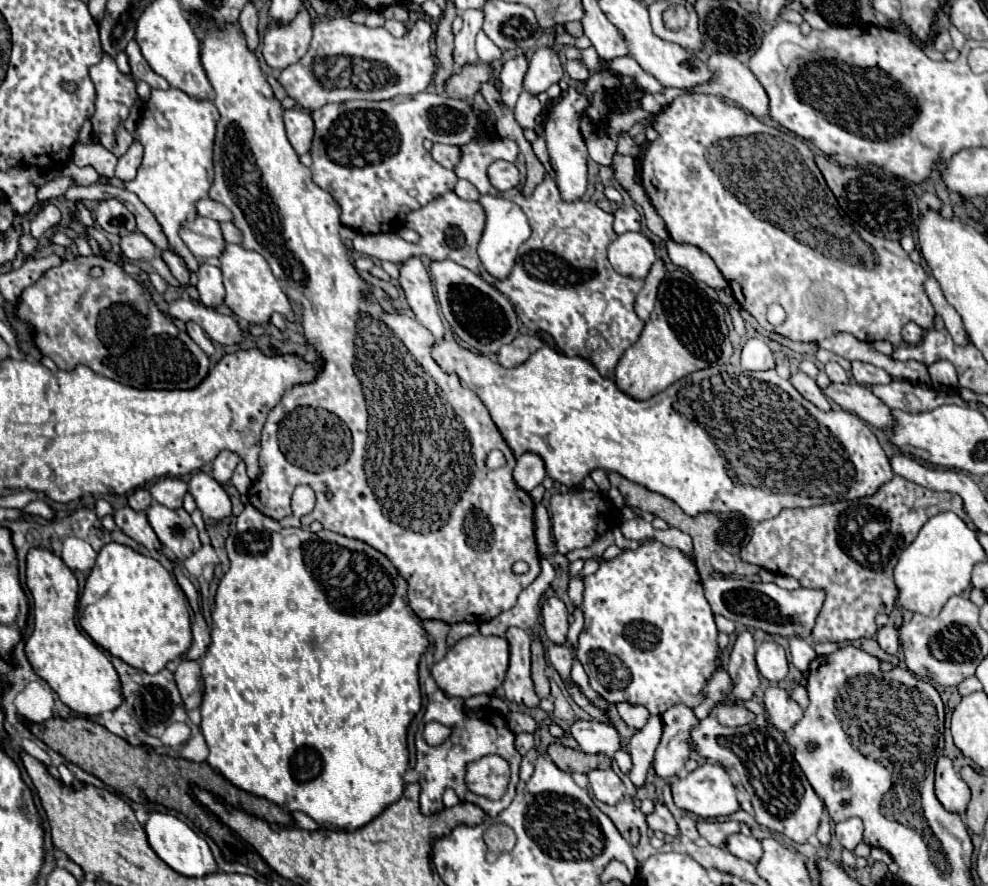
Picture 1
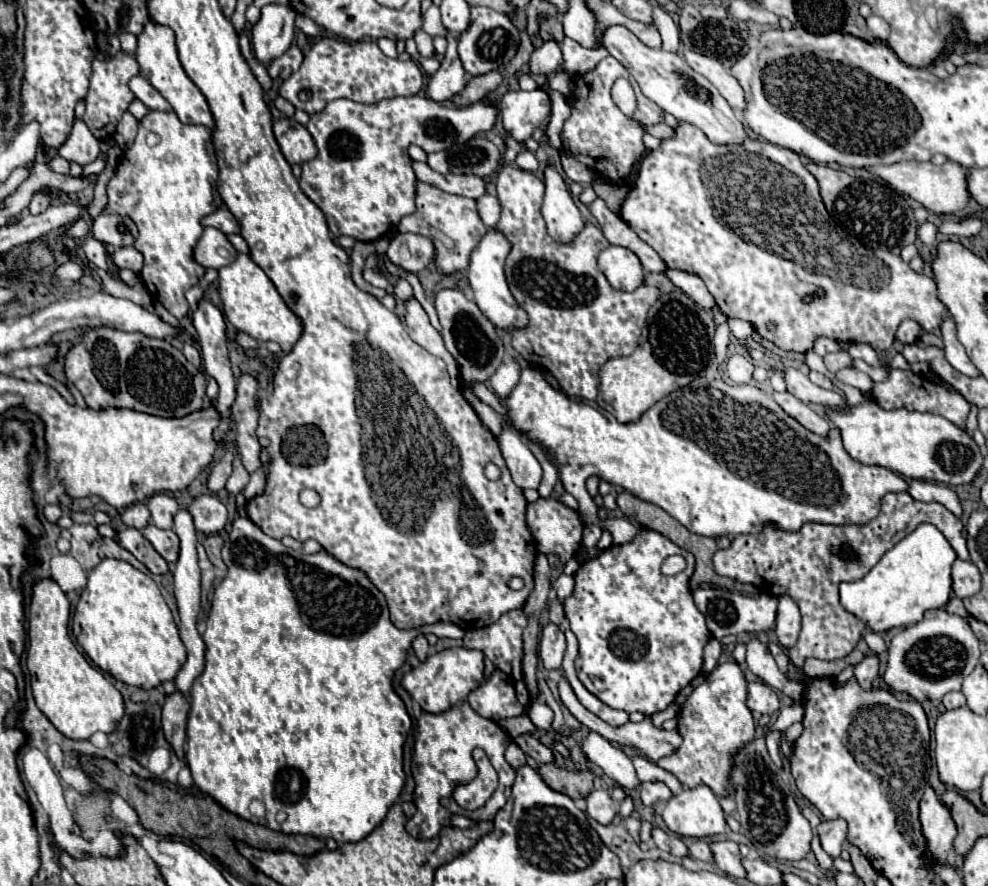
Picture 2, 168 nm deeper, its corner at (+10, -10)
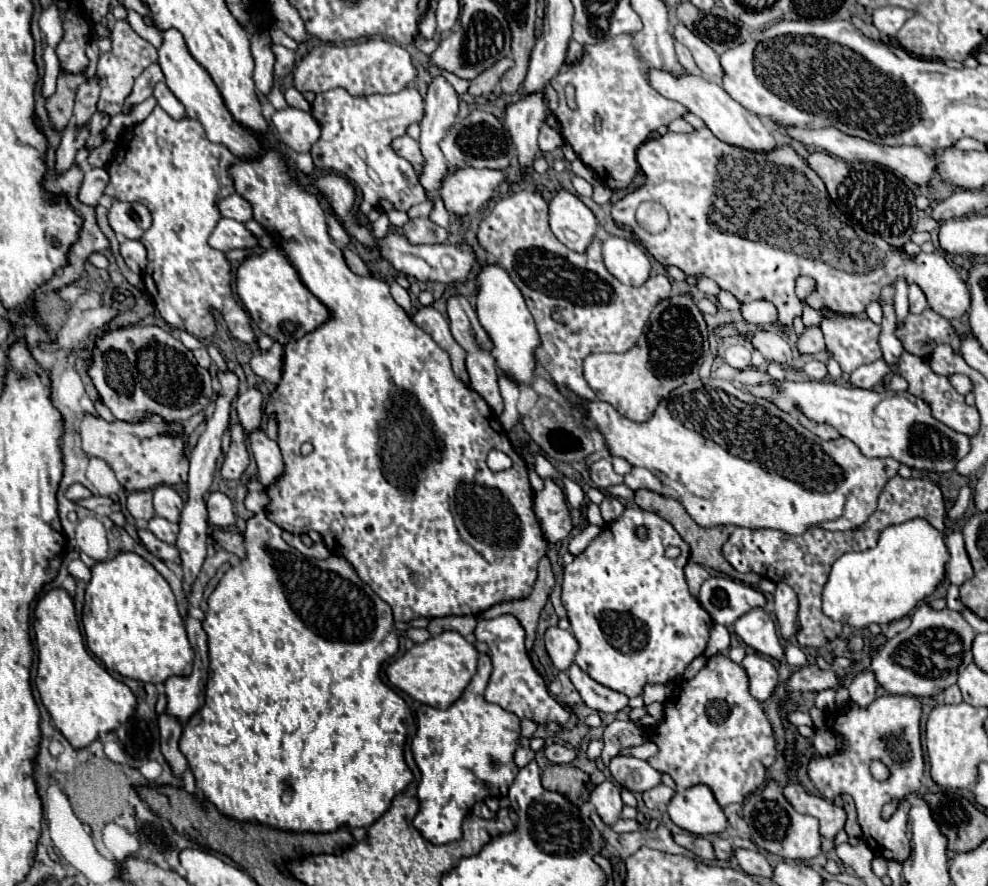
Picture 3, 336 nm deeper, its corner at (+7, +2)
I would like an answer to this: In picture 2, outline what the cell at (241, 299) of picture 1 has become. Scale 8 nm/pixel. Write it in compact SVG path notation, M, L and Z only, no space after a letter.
M240 253L230 265L218 269L218 291L226 319L238 331L248 333L258 343L276 341L284 349L284 353L288 353L294 347L302 333L302 325L298 317L286 307L286 303L278 295L272 281L266 277L266 273L248 255Z

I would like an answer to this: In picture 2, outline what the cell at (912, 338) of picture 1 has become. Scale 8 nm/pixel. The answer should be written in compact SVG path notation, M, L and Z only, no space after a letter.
M906 319L906 321L898 327L898 333L896 333L898 341L904 343L904 345L916 343L918 335L920 335L920 325L918 325L916 321L912 321L912 319Z

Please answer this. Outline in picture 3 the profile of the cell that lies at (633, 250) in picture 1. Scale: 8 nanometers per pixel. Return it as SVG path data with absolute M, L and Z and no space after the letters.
M615 235L607 237L607 241L603 243L603 259L609 273L625 285L641 287L651 273L649 257L631 239Z

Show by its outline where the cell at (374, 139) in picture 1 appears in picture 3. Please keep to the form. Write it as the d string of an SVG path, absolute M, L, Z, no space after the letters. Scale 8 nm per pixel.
M413 87L395 95L369 97L351 97L345 89L331 89L315 97L313 117L321 127L321 137L311 147L311 157L319 169L341 173L359 187L363 215L367 215L379 199L391 201L399 211L409 211L413 205L427 199L411 163L397 157L389 145L395 137L405 135L411 123L421 121L423 107L423 99Z

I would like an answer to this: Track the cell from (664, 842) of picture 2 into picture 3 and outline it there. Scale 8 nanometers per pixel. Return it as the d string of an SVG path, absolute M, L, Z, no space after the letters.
M681 833L681 835L675 835L675 843L693 851L695 855L699 855L705 861L715 861L717 859L711 841L705 839L705 837L697 837L697 835L691 835L691 833Z

